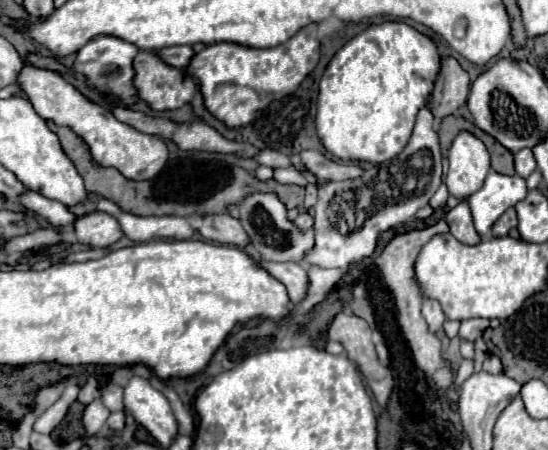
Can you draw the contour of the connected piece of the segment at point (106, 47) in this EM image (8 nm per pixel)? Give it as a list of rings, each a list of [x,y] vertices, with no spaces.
[[[99,36],[99,38],[93,38],[89,44],[85,44],[77,52],[77,58],[75,58],[75,64],[71,66],[71,72],[89,80],[89,84],[95,88],[95,92],[111,96],[121,106],[133,106],[139,100],[137,88],[133,86],[133,78],[135,78],[133,58],[137,56],[137,52],[139,50],[135,46],[131,46],[129,42],[123,42],[121,38]]]

